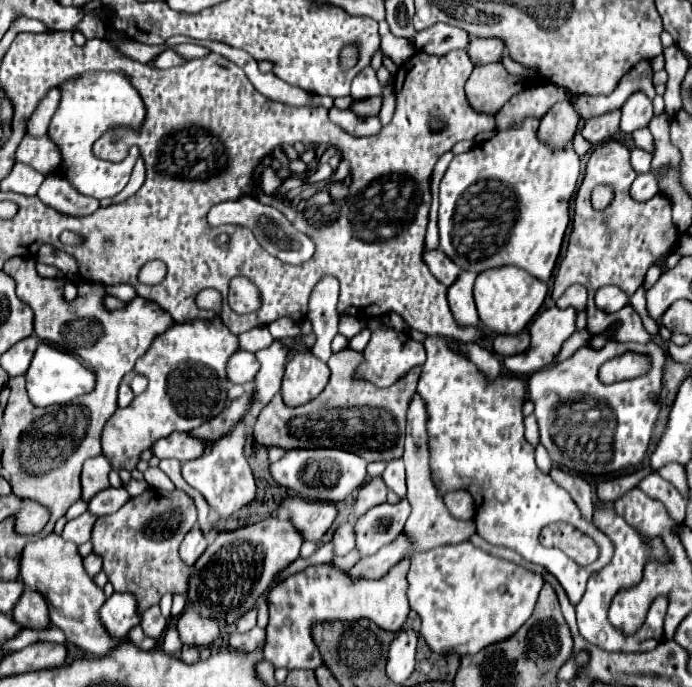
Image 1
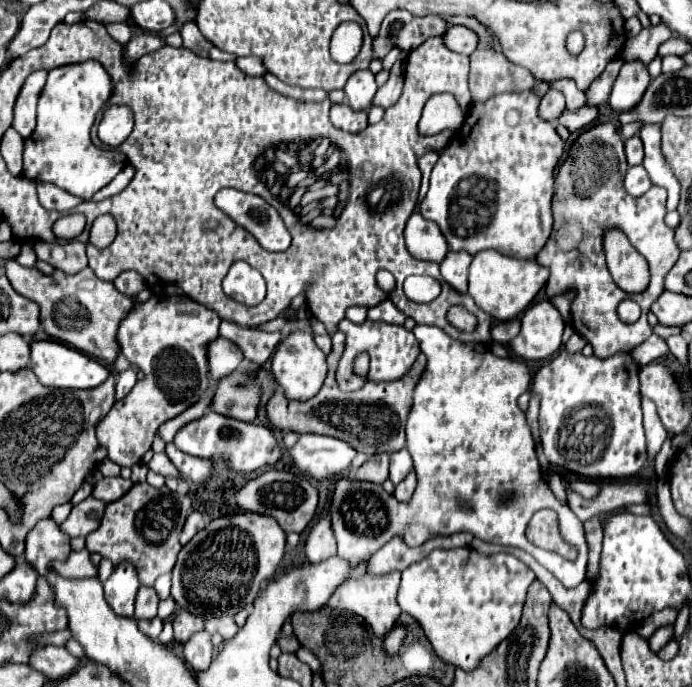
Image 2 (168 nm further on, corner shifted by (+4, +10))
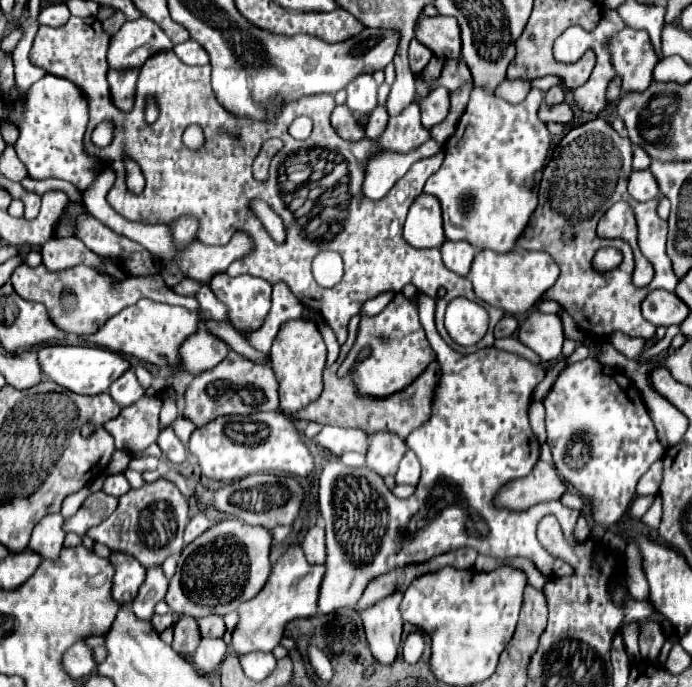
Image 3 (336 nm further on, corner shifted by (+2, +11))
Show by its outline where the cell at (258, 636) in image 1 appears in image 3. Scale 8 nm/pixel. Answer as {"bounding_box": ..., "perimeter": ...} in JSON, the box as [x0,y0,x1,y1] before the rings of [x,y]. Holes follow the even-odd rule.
{"bounding_box":[197,616,227,638],"perimeter":[[[207,616],[203,620],[197,620],[199,622],[199,628],[201,628],[201,634],[203,636],[209,636],[209,638],[221,638],[227,628],[225,628],[225,622],[223,618],[219,616]]]}

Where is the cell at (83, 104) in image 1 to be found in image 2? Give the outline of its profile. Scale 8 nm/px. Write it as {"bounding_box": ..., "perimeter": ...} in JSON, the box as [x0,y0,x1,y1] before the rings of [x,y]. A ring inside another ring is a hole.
{"bounding_box":[25,61,127,201],"perimeter":[[[97,61],[65,65],[49,71],[37,103],[35,131],[25,139],[25,179],[53,183],[87,201],[127,165],[123,153],[95,147],[89,137],[95,115],[113,93],[113,83],[109,79],[111,77]]]}

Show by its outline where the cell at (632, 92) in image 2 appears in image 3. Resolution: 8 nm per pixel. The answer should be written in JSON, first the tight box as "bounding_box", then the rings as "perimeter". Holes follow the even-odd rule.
{"bounding_box":[611,28,657,92],"perimeter":[[[623,28],[611,38],[611,64],[621,78],[621,92],[643,92],[653,80],[657,56],[653,52],[647,32]]]}

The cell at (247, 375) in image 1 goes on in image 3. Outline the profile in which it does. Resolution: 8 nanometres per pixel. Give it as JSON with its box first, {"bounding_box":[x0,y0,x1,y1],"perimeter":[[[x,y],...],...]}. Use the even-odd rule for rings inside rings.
{"bounding_box":[179,326,229,374],"perimeter":[[[203,326],[195,336],[185,340],[179,352],[183,356],[183,366],[187,368],[187,372],[199,374],[221,364],[229,354],[229,346],[221,338],[207,332],[207,328]]]}

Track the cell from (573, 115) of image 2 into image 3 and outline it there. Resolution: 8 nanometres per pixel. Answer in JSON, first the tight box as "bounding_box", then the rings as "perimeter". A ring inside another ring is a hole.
{"bounding_box":[539,102,573,124],"perimeter":[[[563,102],[557,106],[547,106],[543,104],[543,108],[539,108],[539,118],[543,122],[559,122],[559,124],[569,124],[573,120],[573,108]]]}

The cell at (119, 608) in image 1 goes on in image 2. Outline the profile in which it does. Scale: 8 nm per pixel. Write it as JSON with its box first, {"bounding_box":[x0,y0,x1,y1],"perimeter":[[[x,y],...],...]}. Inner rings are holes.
{"bounding_box":[103,561,137,617],"perimeter":[[[123,561],[117,565],[111,573],[111,577],[103,583],[105,587],[105,599],[109,607],[123,617],[133,617],[133,603],[137,595],[137,569],[129,565],[129,561]]]}

